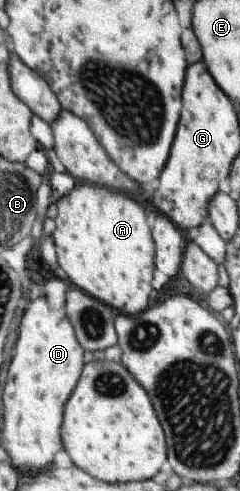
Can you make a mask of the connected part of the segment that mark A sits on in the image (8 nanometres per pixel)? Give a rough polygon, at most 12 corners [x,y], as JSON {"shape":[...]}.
{"shape":[[86,182],[58,201],[67,283],[148,310],[156,243],[142,203]]}

